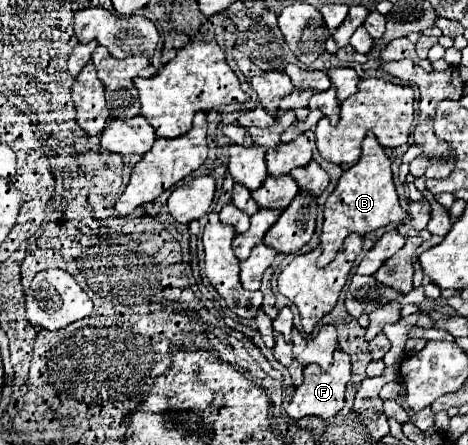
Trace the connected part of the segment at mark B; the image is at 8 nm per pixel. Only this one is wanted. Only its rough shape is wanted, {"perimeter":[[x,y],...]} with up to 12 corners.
{"perimeter":[[366,134],[326,200],[326,266],[350,232],[406,220],[390,158]]}

